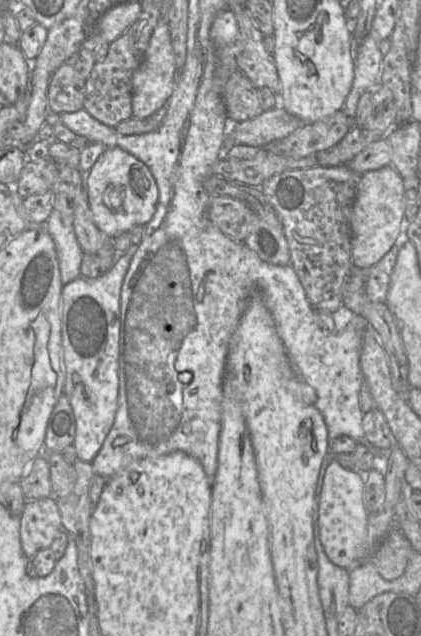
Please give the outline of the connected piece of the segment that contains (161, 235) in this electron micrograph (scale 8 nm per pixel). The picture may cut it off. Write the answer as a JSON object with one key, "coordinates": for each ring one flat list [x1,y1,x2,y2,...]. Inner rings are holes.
{"coordinates":[[186,47,186,60,182,69,176,76,173,92,166,104,166,114,162,122,158,127,147,133,134,134,134,135,122,135,116,131,114,127,109,127,95,118,93,118,87,111,79,110,73,113,65,112,59,114,61,122,70,129,73,133,86,138,90,143,99,143,106,148,119,147,126,152,130,153,138,160,143,162,150,170,158,188,158,201,156,210,145,226,145,233,140,242,135,254,133,255,126,275,124,277,121,292,120,292,120,366,119,366,119,393,118,393,118,408,116,411,114,423,106,436,102,447,98,454,91,462,93,473,100,475,105,479,110,478,114,473,128,466,130,463,144,459,157,457,172,452,184,452,191,457,195,458,206,475,212,480,216,474,218,467,218,441,221,430,221,399,222,399,222,381,224,377,225,359,227,354,227,347,229,338,236,328,246,305,246,300,251,291,258,288,265,300,265,304,270,311,279,337,286,348,288,358,294,368,299,374,300,378,312,386,317,394,317,400,315,406,321,413,328,431,329,443,338,436,348,436,354,439,358,444,362,444,368,447,369,451,374,457,387,458,386,449,380,449,372,445,365,437,365,433,362,427,363,412,359,404,360,390,363,383,363,374,360,367,360,353,362,349,363,334,369,324,361,315,355,315,344,305,341,305,334,313,332,318,334,320,335,328,333,331,322,329,319,321,315,317,315,311,310,302,308,301,304,288,302,287,297,274,295,273,291,265,273,265,262,261,258,255,251,251,244,245,243,242,234,241,222,233,222,231,212,223,208,217,208,201,210,195,205,191,203,187,204,180,212,175,211,169,214,163,225,155,229,150,223,150,223,138,226,134,226,110,222,97,223,82,220,77,217,76,217,69,215,72,215,84,216,90,208,90,205,87,202,77,202,63,204,60,198,60,194,58,193,66,188,66,189,49]]}

